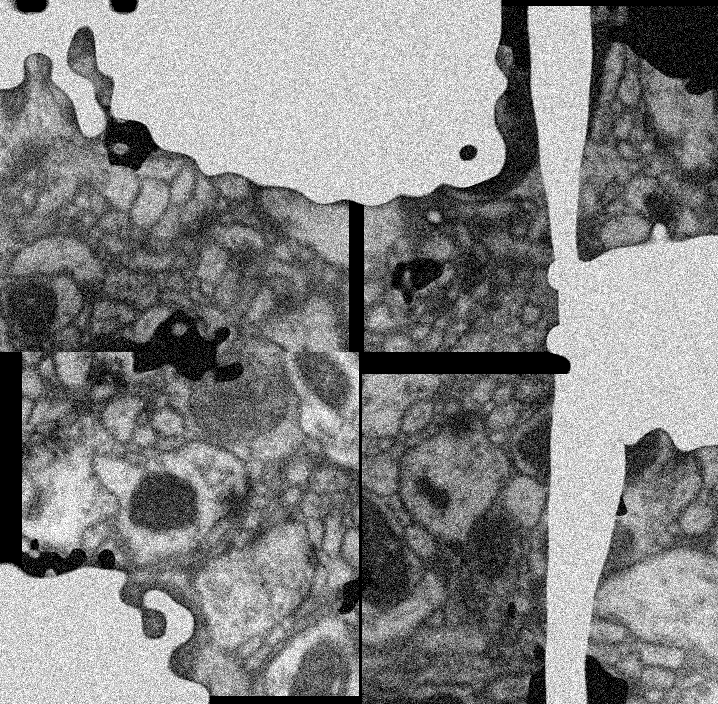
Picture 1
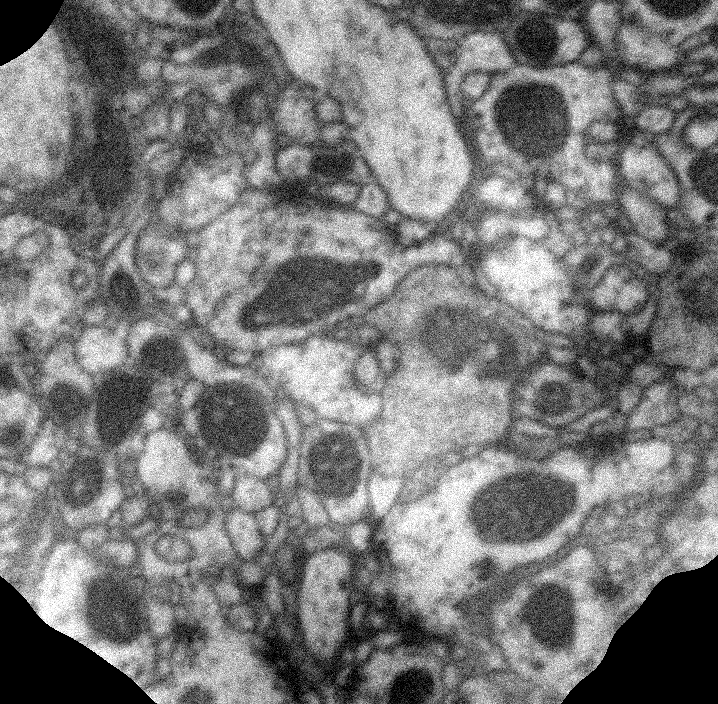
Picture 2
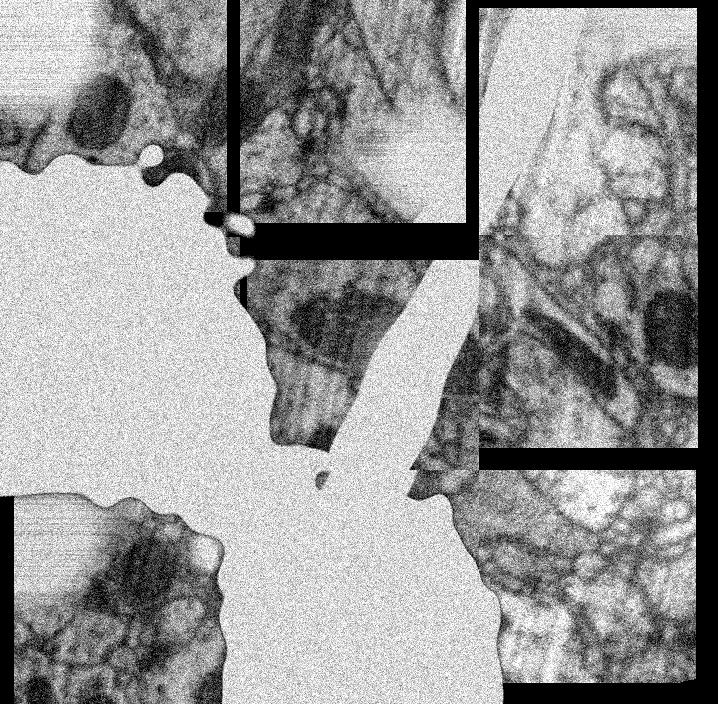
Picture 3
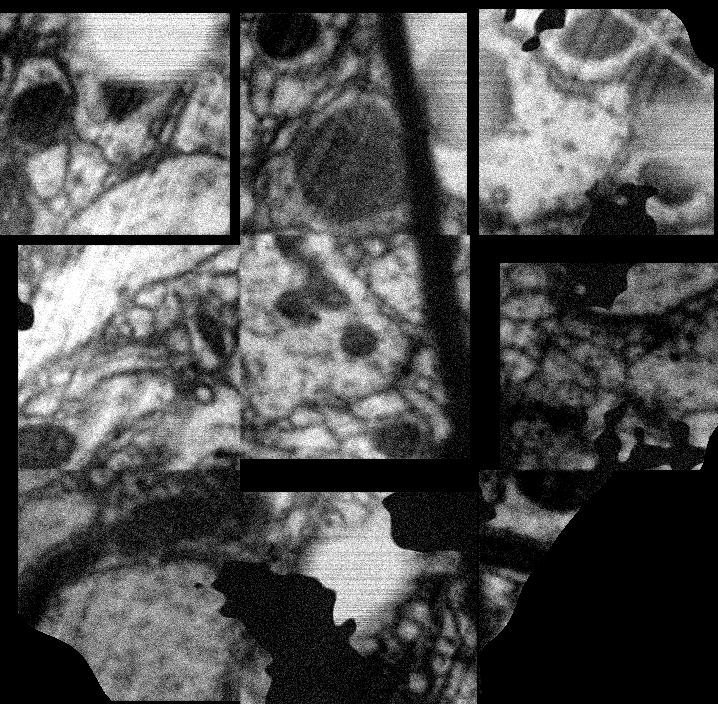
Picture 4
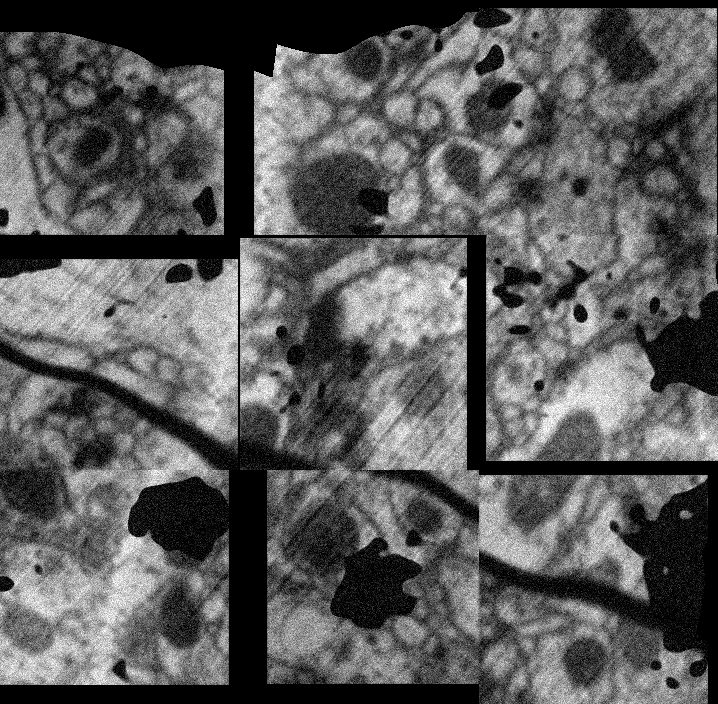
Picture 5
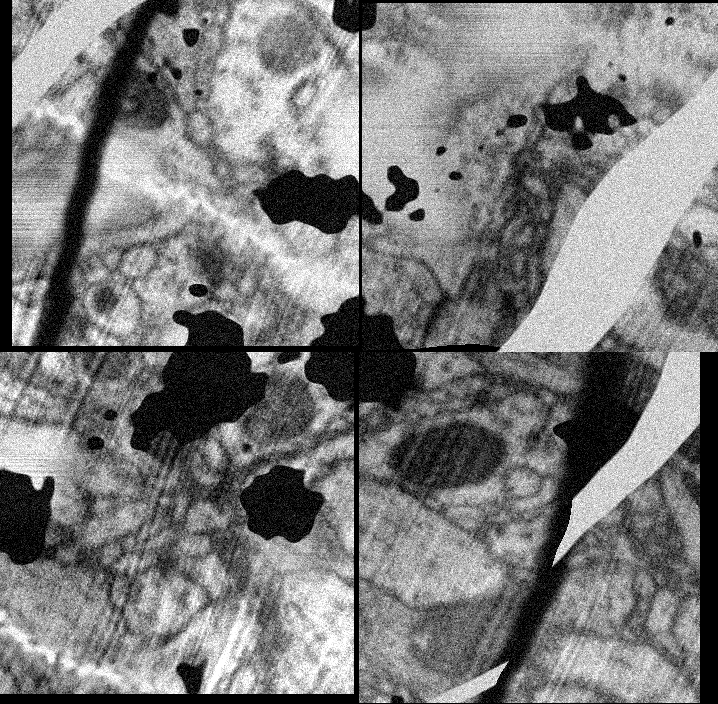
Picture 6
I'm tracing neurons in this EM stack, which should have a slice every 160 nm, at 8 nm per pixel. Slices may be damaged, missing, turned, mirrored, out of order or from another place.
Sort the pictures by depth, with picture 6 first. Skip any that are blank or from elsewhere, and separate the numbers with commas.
6, 1, 4, 2, 5, 3

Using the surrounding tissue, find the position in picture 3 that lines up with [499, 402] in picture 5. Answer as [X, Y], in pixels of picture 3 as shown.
[482, 531]

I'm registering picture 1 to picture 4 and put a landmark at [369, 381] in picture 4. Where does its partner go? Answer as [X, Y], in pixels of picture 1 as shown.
[700, 141]

